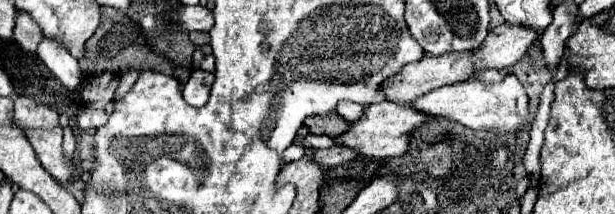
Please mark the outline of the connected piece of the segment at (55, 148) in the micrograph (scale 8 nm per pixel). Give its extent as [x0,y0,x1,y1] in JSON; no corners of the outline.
[25,126,75,184]

